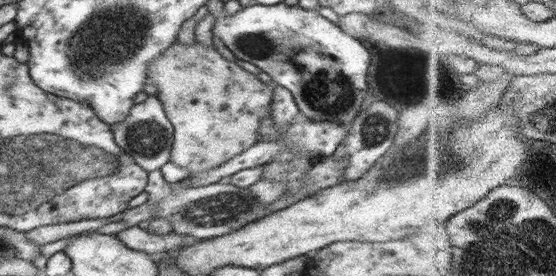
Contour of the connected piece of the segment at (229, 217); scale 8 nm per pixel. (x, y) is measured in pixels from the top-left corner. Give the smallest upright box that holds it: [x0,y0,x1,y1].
[144,170,270,240]

